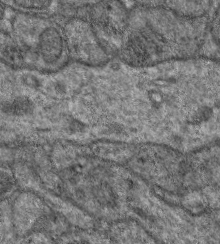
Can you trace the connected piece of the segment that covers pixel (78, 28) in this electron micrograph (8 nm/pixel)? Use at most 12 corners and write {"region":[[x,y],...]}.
{"region":[[71,16],[62,25],[70,59],[92,66],[111,55],[89,19]]}

